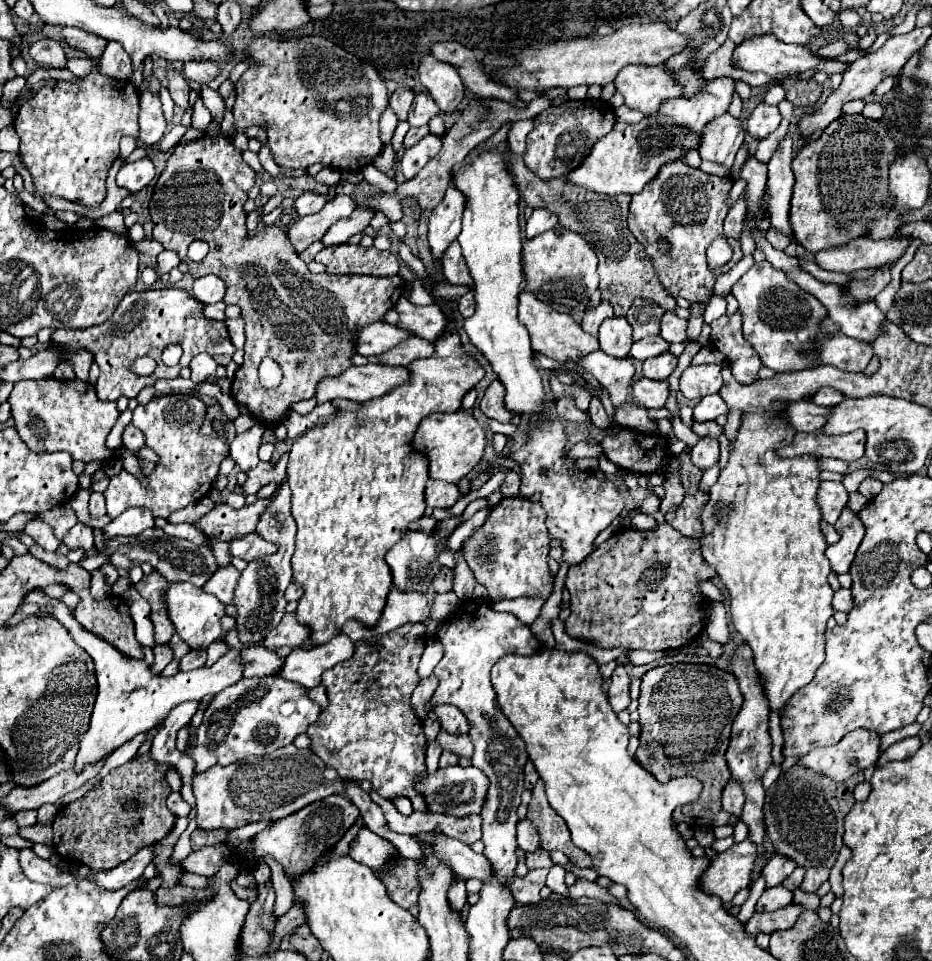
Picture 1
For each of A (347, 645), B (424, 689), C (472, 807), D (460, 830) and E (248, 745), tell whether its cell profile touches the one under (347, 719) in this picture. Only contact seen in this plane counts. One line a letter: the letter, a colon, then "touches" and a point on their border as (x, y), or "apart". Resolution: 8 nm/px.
A: touches (338, 663)
B: touches (411, 702)
C: touches (418, 792)
D: touches (380, 795)
E: touches (314, 721)

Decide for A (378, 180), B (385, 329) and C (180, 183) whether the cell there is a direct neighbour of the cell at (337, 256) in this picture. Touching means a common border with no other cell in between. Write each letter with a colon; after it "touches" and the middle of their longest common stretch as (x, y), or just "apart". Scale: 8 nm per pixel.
A: apart
B: apart
C: touches (360, 274)

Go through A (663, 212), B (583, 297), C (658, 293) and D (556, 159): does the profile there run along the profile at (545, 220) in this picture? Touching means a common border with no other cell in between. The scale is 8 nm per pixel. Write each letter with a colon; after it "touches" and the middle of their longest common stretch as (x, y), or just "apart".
A: apart
B: touches (542, 233)
C: touches (549, 211)
D: apart

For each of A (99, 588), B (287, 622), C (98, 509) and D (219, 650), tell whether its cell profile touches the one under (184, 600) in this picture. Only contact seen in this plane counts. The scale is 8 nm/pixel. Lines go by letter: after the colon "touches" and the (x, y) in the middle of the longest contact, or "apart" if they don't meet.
A: apart
B: apart
C: apart
D: touches (214, 641)

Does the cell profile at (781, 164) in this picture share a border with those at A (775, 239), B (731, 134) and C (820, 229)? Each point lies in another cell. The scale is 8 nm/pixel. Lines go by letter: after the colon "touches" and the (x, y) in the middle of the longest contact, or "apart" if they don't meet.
A: touches (781, 232)
B: apart
C: touches (791, 196)

